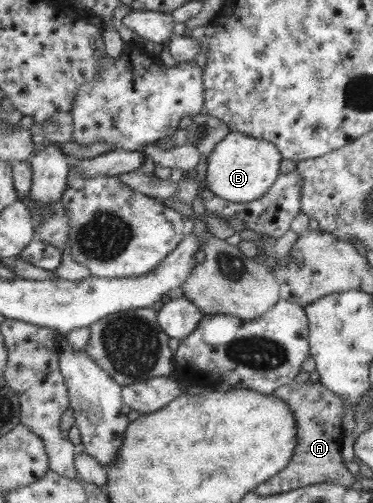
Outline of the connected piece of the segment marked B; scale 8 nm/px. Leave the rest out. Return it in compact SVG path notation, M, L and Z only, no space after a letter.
M230 131L209 154L207 160L206 186L216 196L230 202L250 202L260 198L279 176L282 155L272 142L252 138L238 131Z

